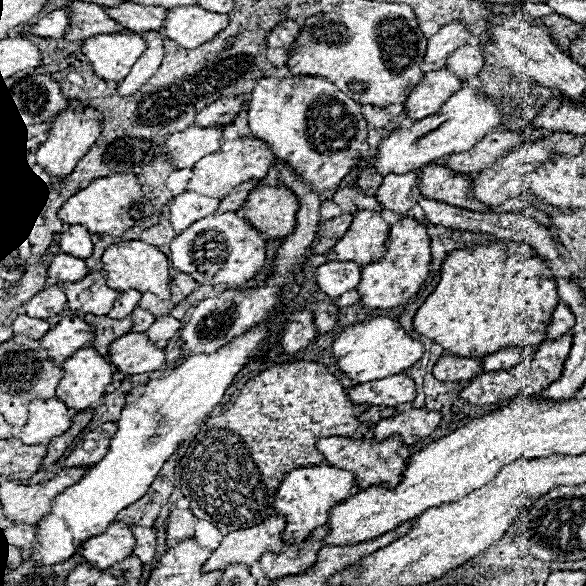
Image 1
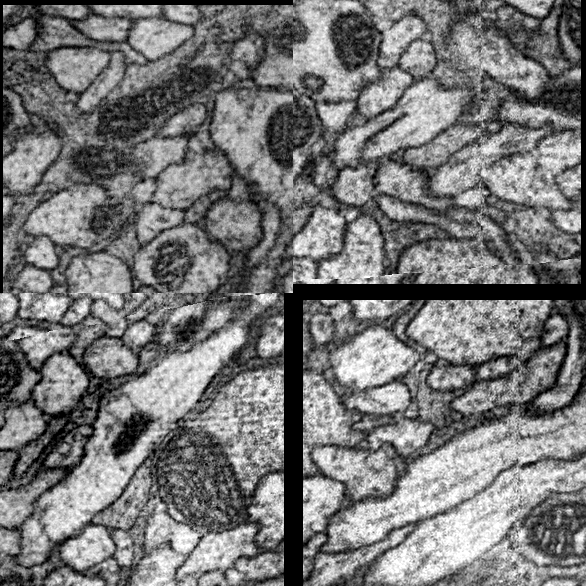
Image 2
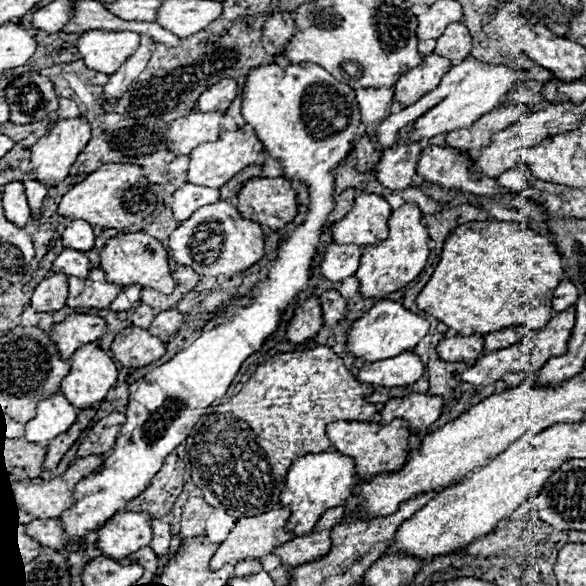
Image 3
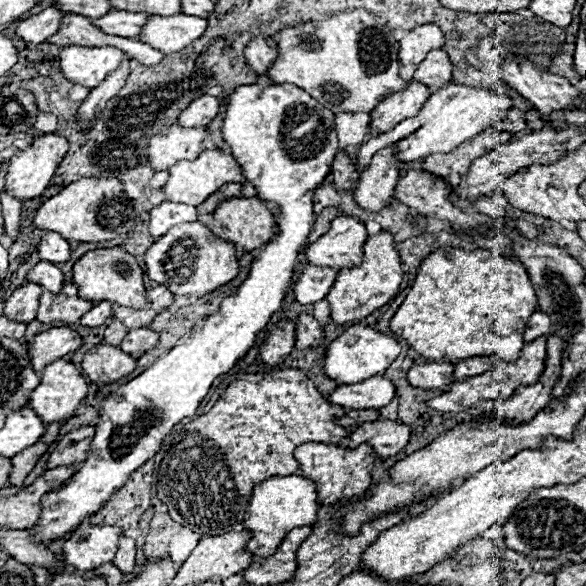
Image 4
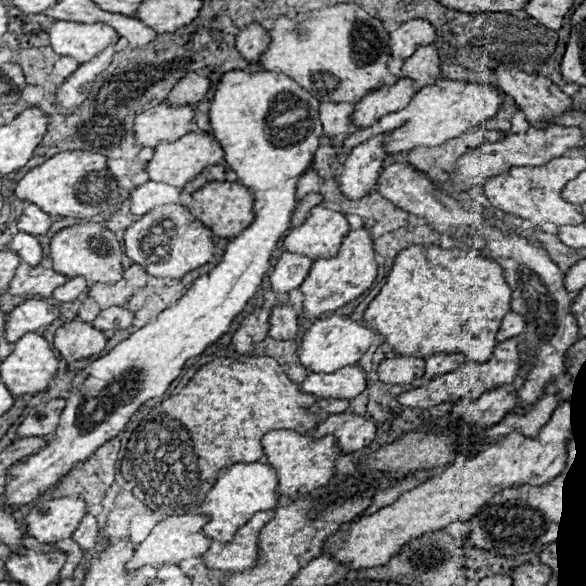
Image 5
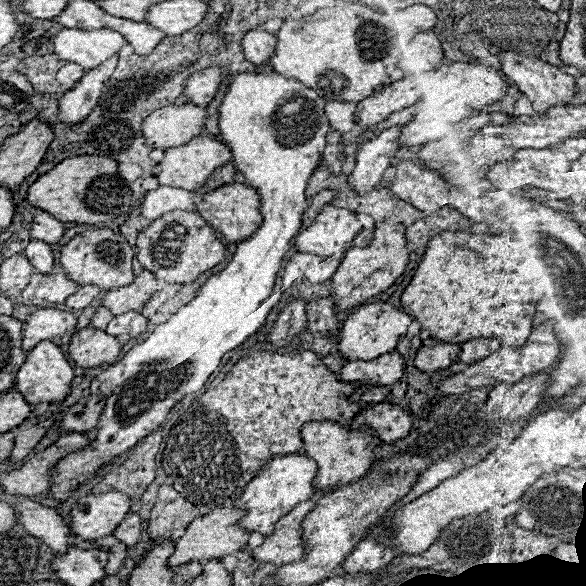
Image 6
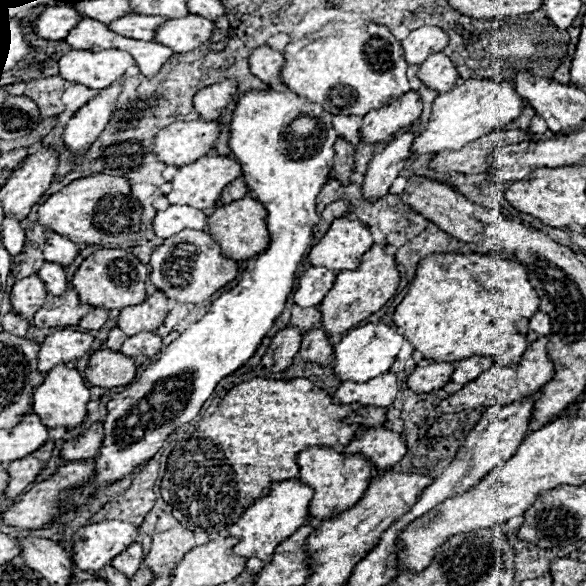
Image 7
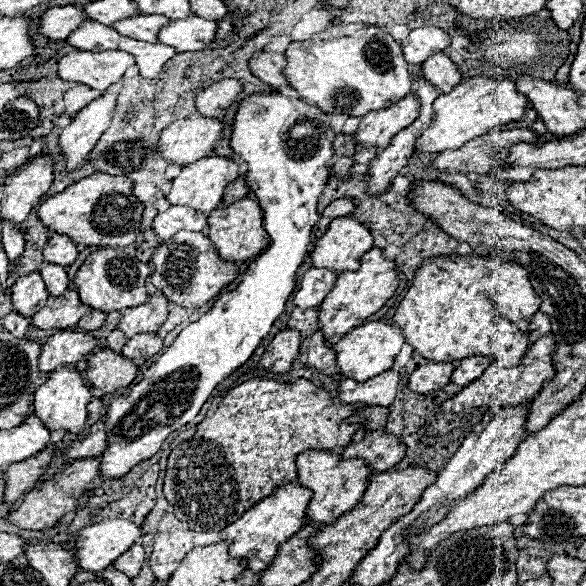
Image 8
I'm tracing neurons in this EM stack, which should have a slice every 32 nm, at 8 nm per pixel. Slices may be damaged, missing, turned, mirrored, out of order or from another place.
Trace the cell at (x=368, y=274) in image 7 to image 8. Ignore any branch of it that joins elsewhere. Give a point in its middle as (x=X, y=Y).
(x=358, y=294)

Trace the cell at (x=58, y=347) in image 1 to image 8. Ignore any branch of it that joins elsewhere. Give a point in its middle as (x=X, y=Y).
(x=63, y=348)

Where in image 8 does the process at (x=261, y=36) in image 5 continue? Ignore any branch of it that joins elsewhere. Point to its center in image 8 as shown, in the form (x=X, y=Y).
(x=269, y=67)

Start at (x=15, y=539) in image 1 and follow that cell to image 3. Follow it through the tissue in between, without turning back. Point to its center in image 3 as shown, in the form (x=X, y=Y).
(x=48, y=533)

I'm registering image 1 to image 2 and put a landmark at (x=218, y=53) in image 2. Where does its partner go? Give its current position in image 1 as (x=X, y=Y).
(x=256, y=42)

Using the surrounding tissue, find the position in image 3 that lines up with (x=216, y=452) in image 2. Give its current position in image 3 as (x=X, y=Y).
(x=247, y=436)

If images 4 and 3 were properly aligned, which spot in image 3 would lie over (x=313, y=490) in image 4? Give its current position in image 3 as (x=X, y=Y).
(x=347, y=468)

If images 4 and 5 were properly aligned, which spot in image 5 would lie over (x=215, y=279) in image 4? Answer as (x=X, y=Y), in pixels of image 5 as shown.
(x=191, y=260)

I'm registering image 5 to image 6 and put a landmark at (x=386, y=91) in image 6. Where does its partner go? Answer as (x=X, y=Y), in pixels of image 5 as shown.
(x=379, y=94)

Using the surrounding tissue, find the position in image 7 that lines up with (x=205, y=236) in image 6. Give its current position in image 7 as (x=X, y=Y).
(x=216, y=253)

